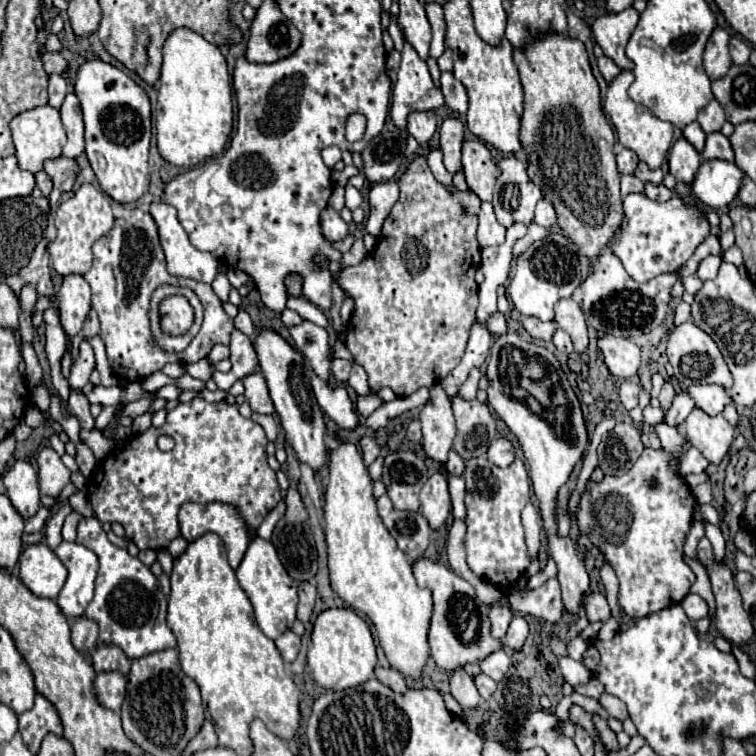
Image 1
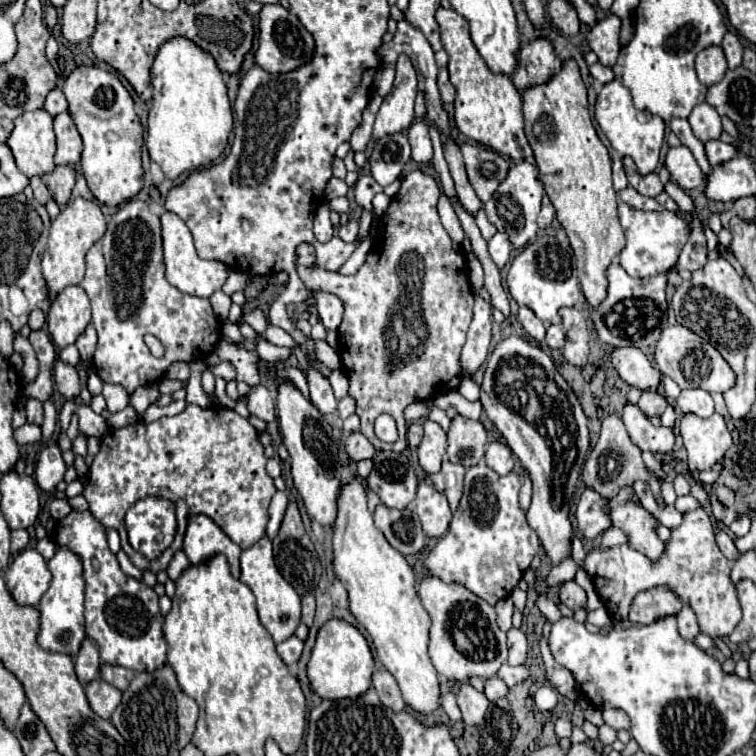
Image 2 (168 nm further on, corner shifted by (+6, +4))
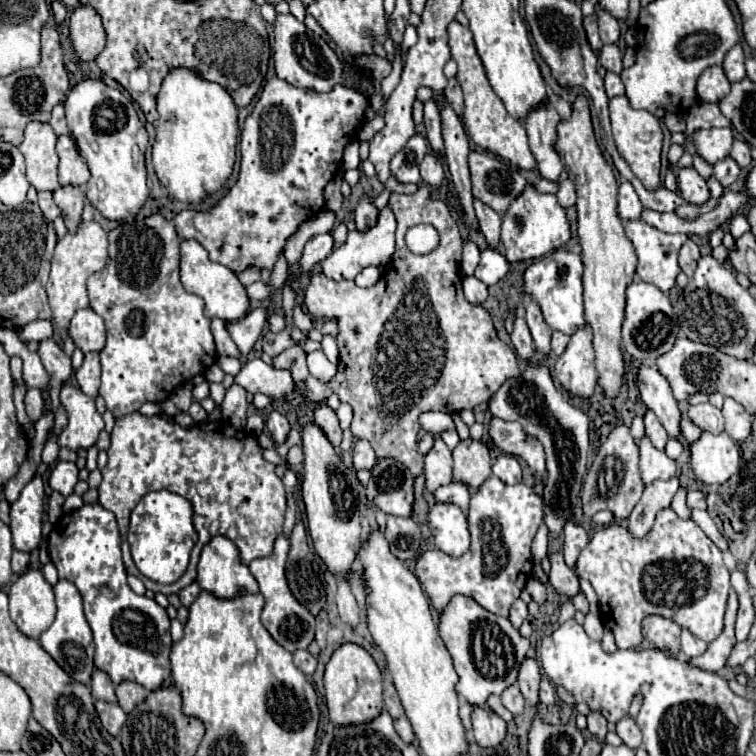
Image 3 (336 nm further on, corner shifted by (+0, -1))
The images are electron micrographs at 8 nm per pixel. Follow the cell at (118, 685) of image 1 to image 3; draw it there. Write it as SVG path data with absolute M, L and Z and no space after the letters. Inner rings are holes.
M96 700L94 706L96 706L96 712L98 712L98 718L100 718L102 726L110 734L118 736L120 730L122 730L122 726L124 726L124 722L126 722L124 710L118 704L108 704L108 702L102 702L102 700Z

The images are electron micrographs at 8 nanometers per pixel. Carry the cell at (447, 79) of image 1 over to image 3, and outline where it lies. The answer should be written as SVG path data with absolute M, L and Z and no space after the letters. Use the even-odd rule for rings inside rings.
M450 78L448 80L448 86L446 86L446 102L452 106L452 110L458 116L462 114L462 110L464 110L464 98L462 98L462 90L460 90L456 78Z

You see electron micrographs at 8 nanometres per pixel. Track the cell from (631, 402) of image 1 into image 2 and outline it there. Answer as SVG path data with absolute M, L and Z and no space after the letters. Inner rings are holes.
M626 403L624 411L622 411L622 421L632 437L632 441L642 449L642 451L652 451L652 453L660 453L666 455L672 451L674 445L674 429L660 425L654 427L644 413L640 411L638 405Z

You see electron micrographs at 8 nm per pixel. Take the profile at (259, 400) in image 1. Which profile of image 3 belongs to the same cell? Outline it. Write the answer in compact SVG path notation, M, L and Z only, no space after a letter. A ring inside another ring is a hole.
M274 410L274 412L268 414L266 428L270 430L270 434L276 440L276 444L284 444L286 438L288 438L288 432L290 432L290 422L288 422L288 418L284 414Z

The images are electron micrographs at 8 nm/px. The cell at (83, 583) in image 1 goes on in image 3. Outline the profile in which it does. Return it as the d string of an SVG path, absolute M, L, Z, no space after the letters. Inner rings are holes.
M58 580L58 584L54 586L54 594L56 594L56 606L58 606L56 620L40 636L40 646L58 662L62 670L66 670L66 674L70 674L70 678L82 684L90 684L90 678L94 672L94 640L92 640L90 624L86 622L86 616L84 616L82 596L78 594L76 586L66 580Z

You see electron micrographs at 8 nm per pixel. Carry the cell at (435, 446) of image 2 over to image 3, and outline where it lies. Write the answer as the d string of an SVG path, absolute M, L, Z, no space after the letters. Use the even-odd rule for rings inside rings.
M436 436L434 448L424 456L424 476L426 490L430 494L434 494L436 488L452 482L452 454L440 436Z

